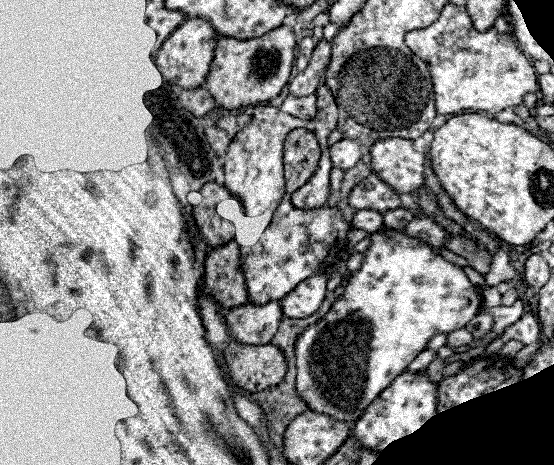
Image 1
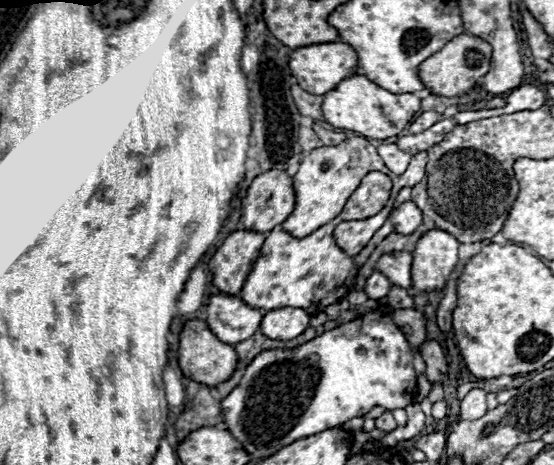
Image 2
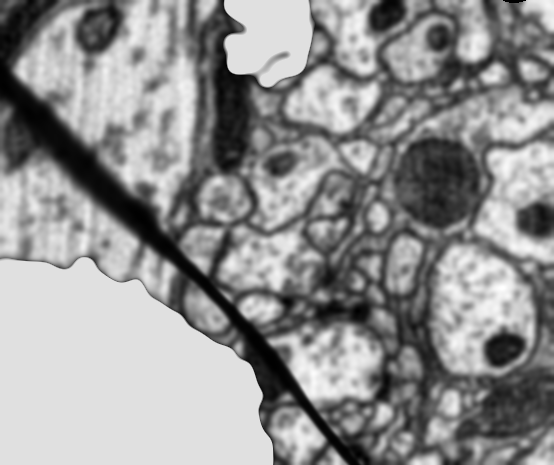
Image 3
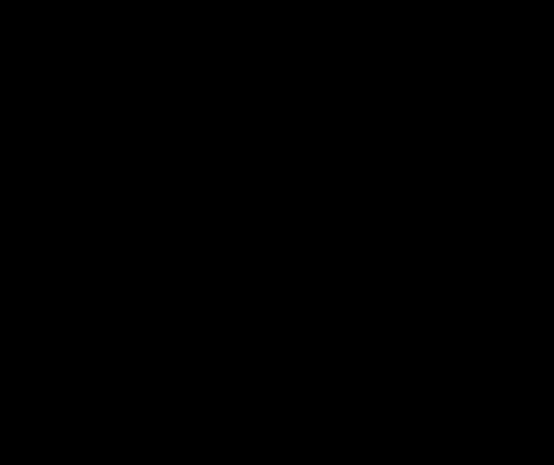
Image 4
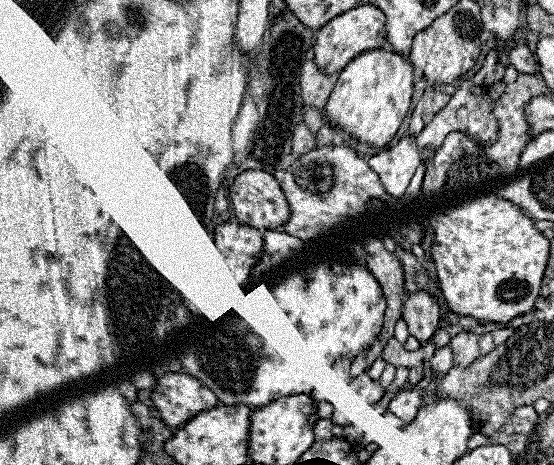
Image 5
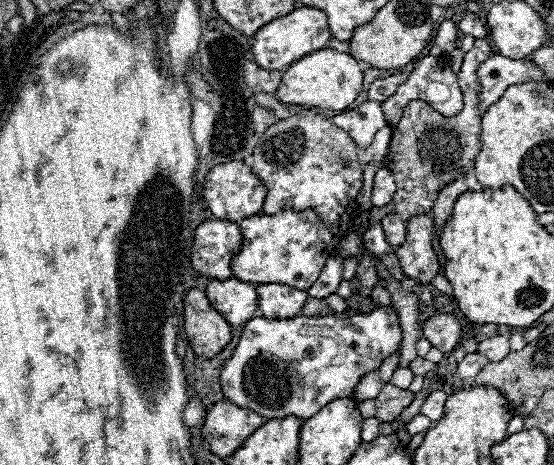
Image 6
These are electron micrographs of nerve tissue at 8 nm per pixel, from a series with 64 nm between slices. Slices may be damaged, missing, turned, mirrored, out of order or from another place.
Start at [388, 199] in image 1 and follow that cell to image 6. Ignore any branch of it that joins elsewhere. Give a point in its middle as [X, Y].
[396, 229]

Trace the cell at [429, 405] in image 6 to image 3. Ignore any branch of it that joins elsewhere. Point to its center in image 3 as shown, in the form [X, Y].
[405, 442]

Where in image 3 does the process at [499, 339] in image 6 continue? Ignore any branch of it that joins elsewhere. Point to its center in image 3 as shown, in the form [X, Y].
[451, 405]

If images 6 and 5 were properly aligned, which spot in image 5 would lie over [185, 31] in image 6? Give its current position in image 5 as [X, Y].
[250, 26]

